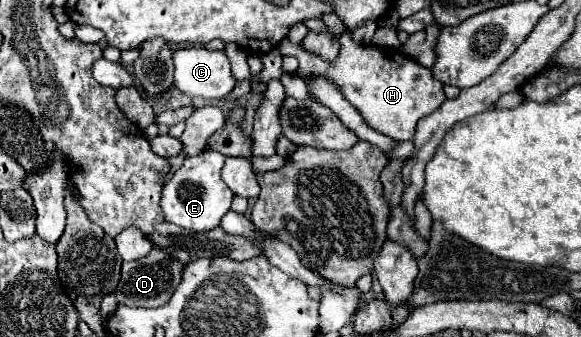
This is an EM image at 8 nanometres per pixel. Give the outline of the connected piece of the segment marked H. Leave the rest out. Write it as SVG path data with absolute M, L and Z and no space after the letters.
M349 31L343 33L339 43L341 53L333 63L327 63L317 55L307 53L300 45L291 43L287 37L277 48L281 54L293 54L299 59L299 69L295 75L299 75L301 79L305 79L307 75L325 75L335 85L339 85L343 95L359 109L369 127L393 137L395 141L411 141L419 119L439 109L441 103L447 99L443 93L443 83L437 83L437 79L433 79L433 71L405 57L399 49L357 45L351 39Z

